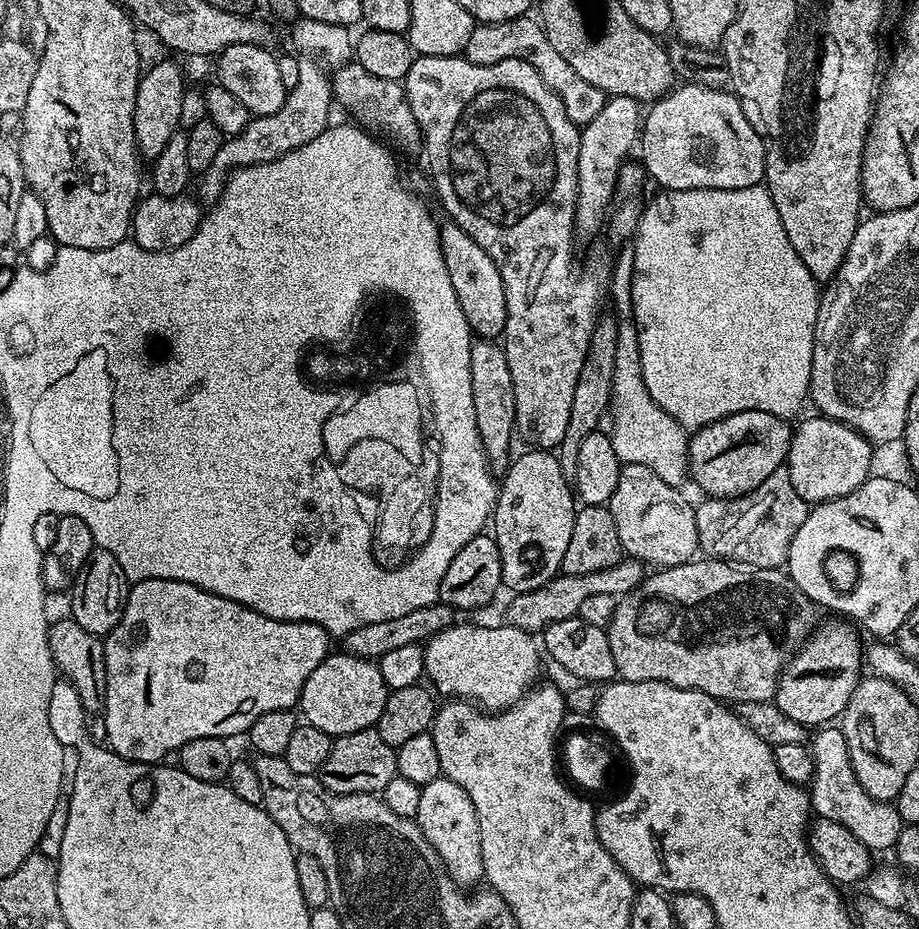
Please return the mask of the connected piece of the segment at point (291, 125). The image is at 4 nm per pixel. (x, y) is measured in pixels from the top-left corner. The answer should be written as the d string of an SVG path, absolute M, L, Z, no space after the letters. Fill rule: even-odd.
M306 19L304 28L294 28L294 38L301 52L298 59L298 86L288 89L288 97L273 116L249 119L242 134L225 139L222 150L214 154L214 162L202 174L204 192L209 198L215 198L223 192L224 182L233 170L282 158L282 154L290 154L306 146L306 142L314 142L318 134L330 127L334 97L332 77L329 69L324 69L324 63L339 66L353 59L354 36L348 32L351 31L343 24Z

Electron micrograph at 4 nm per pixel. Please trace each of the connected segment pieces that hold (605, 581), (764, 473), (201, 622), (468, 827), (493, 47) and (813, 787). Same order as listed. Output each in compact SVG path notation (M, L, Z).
M622 558L614 566L595 571L594 574L557 575L555 580L546 582L546 586L538 586L538 590L513 595L512 605L509 606L506 616L507 623L523 632L543 633L554 622L580 615L582 602L586 602L586 598L591 598L593 594L610 594L617 598L627 596L644 581L645 575L645 565L631 558Z
M742 410L738 414L730 414L718 422L708 424L705 428L695 429L688 441L688 471L691 483L696 483L705 492L705 497L717 500L730 500L753 492L787 461L793 431L793 425L785 417L766 414L762 410Z
M137 580L128 589L128 597L124 599L124 609L122 610L122 618L118 622L118 626L114 626L114 630L110 630L108 635L103 637L104 641L104 657L106 658L106 698L104 699L103 718L106 722L106 734L108 735L107 747L117 752L122 758L127 760L137 760L143 764L155 764L163 761L164 756L175 753L186 742L194 742L194 738L210 738L211 736L222 736L225 738L233 738L239 734L247 733L250 726L254 726L254 722L258 722L258 718L262 718L262 714L270 714L270 710L292 710L299 705L300 695L302 694L302 686L306 686L306 678L310 678L310 674L314 674L314 670L318 670L318 666L325 658L330 655L330 637L328 631L322 626L318 626L309 620L275 620L274 618L266 618L266 614L258 614L254 610L250 610L246 606L242 606L238 602L234 602L230 598L222 598L218 594L210 594L206 590L202 590L198 586L194 586L190 582L178 582L177 580Z
M443 775L423 785L420 793L422 798L418 801L418 814L414 819L422 834L426 834L426 842L434 846L454 883L465 890L479 885L476 883L484 880L482 838L478 830L478 814L474 810L474 802L470 802L470 794L466 794L458 782L450 782Z
M525 14L497 24L477 23L470 34L470 42L466 42L463 55L475 64L493 64L510 58L530 61L534 70L538 70L542 82L546 82L546 86L550 86L550 90L554 90L554 94L562 98L568 117L577 126L588 124L590 118L594 118L594 114L602 110L606 99L604 92L598 90L598 86L590 86L590 82L583 80L570 67L570 62L566 62L566 58L562 58L562 54L558 54L558 50L550 46L550 38L546 38L543 23L539 19L531 20L532 18Z
M817 727L811 737L810 747L816 763L810 785L813 813L819 819L846 826L846 830L850 830L850 834L854 834L854 838L858 838L858 842L865 844L873 853L884 852L887 848L888 851L895 849L902 827L899 810L895 803L875 800L870 798L870 794L866 794L866 790L862 790L862 782L858 782L854 766L850 764L850 750L840 727Z

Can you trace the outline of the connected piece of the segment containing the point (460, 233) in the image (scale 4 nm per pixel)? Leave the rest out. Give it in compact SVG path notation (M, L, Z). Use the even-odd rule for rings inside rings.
M451 222L440 224L440 249L446 258L446 270L450 273L450 282L454 282L454 294L458 294L458 306L462 306L462 314L466 314L466 322L472 327L473 333L480 338L503 337L506 326L506 286L502 286L502 274L498 266L494 266L494 258L462 230L462 226Z

